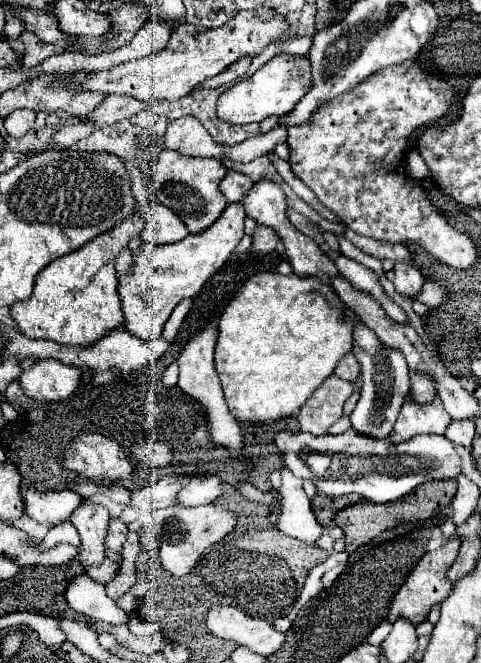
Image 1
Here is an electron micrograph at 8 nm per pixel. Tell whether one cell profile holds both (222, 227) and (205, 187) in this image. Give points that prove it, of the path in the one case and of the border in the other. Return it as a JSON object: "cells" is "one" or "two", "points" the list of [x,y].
{"cells":"two","points":[[189,233],[197,233],[211,227],[212,223],[220,217],[222,211],[229,204]]}

